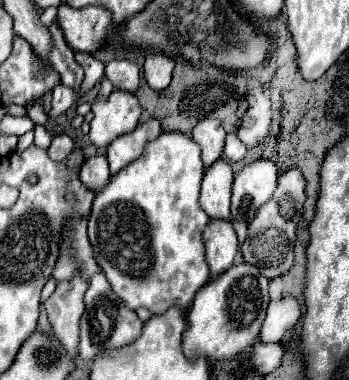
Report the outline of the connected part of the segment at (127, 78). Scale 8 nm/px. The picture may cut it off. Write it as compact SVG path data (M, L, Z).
M115 60L105 66L105 76L117 90L135 92L139 88L139 68L131 60Z

